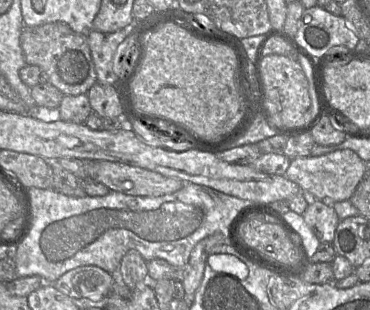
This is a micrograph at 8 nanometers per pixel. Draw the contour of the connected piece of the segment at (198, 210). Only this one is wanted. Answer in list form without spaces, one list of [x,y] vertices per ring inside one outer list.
[[[185,183],[180,190],[158,197],[127,195],[112,190],[105,196],[72,197],[54,189],[28,189],[31,220],[25,239],[16,246],[16,277],[40,276],[44,283],[52,284],[67,271],[84,265],[95,265],[118,275],[121,259],[132,249],[138,251],[147,262],[161,258],[177,270],[183,270],[191,251],[200,240],[224,232],[241,209],[250,204],[241,198],[195,183]]]

